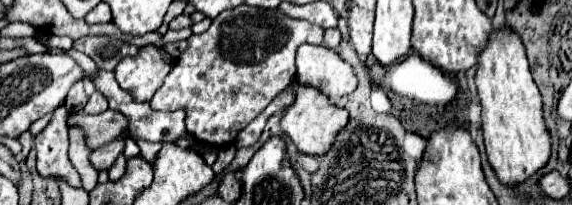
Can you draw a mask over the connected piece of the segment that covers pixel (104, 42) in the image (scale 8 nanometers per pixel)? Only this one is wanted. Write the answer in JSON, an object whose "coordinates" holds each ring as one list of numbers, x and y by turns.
{"coordinates":[[80,37,76,39,76,49,90,55,100,69,114,71,120,59,140,53,142,47,134,47,114,37]]}

